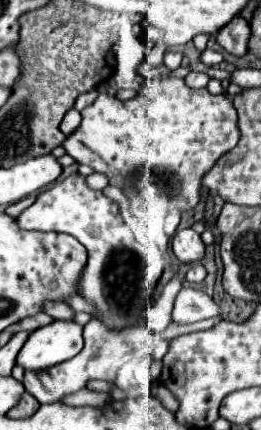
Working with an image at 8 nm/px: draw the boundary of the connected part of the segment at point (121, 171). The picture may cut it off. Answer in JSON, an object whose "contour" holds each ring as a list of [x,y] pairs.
{"contour":[[[144,63],[142,67],[148,81],[142,85],[140,93],[134,99],[120,101],[102,89],[98,99],[82,111],[78,129],[64,141],[62,147],[70,157],[74,157],[76,163],[86,163],[94,171],[104,173],[108,181],[120,187],[130,199],[146,185],[154,185],[160,193],[168,193],[172,197],[174,209],[190,211],[200,203],[202,175],[212,169],[214,161],[234,149],[240,139],[236,109],[226,93],[212,95],[208,89],[192,89],[184,83],[184,79],[174,77],[166,65],[152,67]]]}

